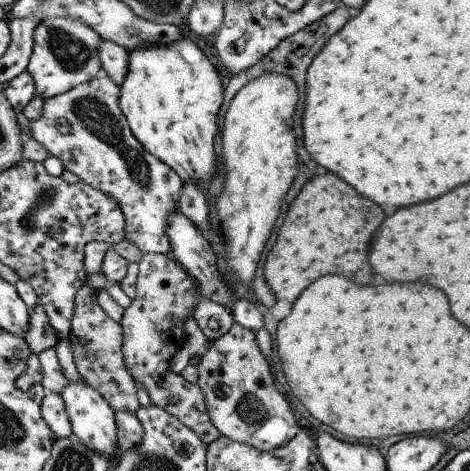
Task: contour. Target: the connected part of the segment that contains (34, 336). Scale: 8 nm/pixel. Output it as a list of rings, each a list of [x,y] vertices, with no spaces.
[[[42,304],[36,305],[34,309],[30,309],[31,313],[31,329],[25,337],[26,343],[30,345],[34,354],[39,354],[44,349],[53,348],[58,343],[59,336],[57,331],[49,322]]]

